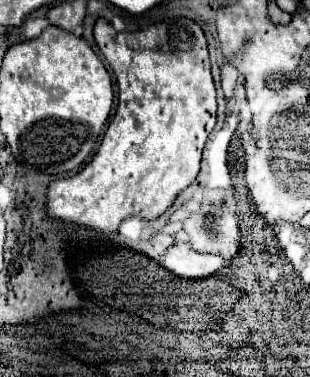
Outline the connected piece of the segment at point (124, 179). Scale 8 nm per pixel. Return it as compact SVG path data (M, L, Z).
M100 17L94 25L94 39L116 75L120 103L94 159L74 177L50 183L48 213L62 221L112 233L118 231L120 221L128 215L142 219L160 217L172 205L174 197L196 179L204 143L216 125L216 89L210 75L206 35L192 19L174 17L136 33L116 33L116 29Z

